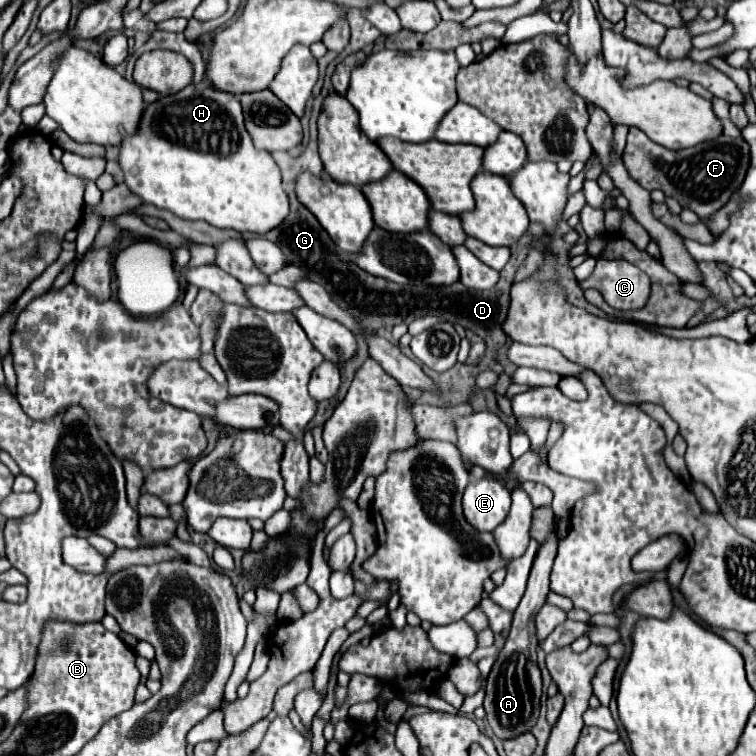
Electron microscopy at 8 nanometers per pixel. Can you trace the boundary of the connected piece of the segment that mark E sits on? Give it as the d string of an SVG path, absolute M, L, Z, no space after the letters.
M494 478L472 480L464 490L462 510L466 522L478 532L494 532L510 510L510 490Z

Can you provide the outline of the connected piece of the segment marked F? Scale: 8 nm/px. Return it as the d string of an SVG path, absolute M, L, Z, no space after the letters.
M630 128L622 160L628 168L628 174L640 186L648 190L658 188L666 196L676 198L682 208L692 208L700 216L700 220L708 220L742 186L750 164L750 152L748 144L742 138L732 140L726 134L684 152L672 152L652 142L642 130Z

